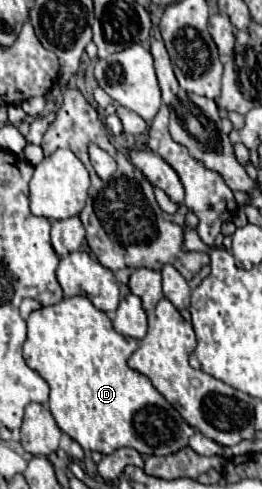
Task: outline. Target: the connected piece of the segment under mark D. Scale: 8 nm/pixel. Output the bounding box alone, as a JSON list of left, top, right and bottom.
[24,296,196,456]

